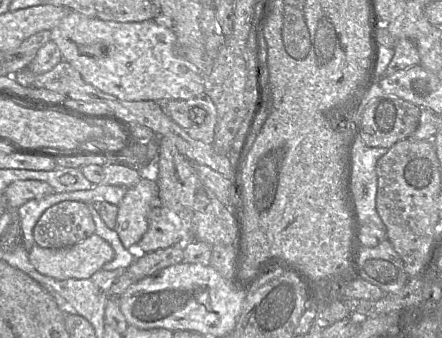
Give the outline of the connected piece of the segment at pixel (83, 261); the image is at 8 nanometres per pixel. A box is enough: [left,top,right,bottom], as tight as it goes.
[29,234,114,280]

